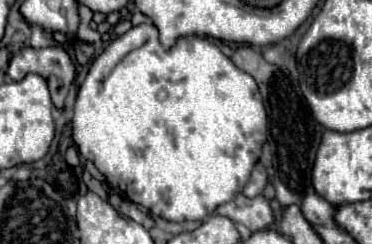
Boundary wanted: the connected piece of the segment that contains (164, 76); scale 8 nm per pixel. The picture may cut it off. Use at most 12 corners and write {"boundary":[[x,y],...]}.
{"boundary":[[211,38],[111,40],[72,139],[125,196],[203,220],[267,140]]}

